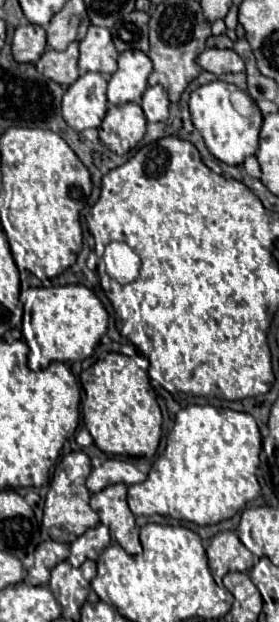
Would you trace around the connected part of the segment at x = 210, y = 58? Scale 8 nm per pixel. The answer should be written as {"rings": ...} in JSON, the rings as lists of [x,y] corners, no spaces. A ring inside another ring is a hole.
{"rings":[[[205,49],[197,57],[197,63],[205,71],[215,73],[215,75],[245,71],[245,63],[241,61],[241,57],[233,49]]]}

